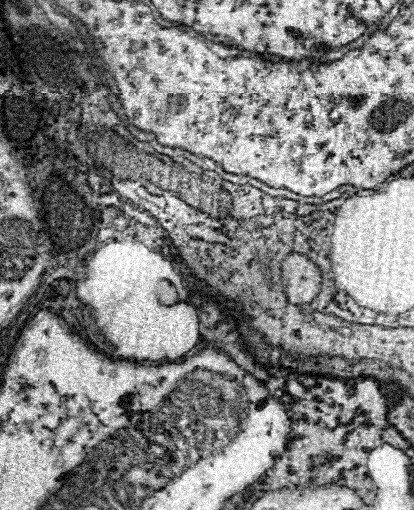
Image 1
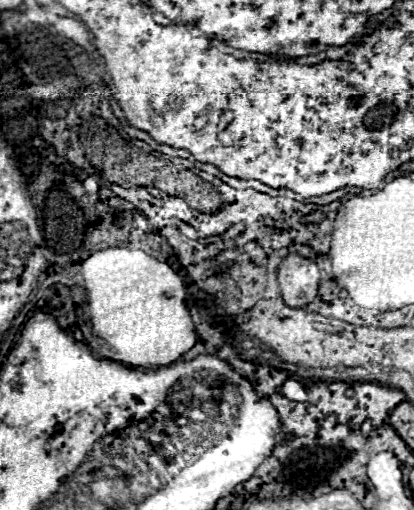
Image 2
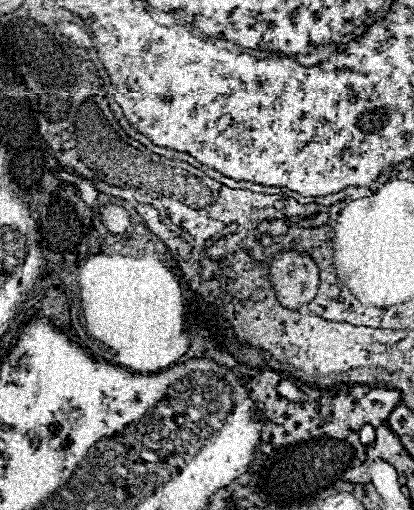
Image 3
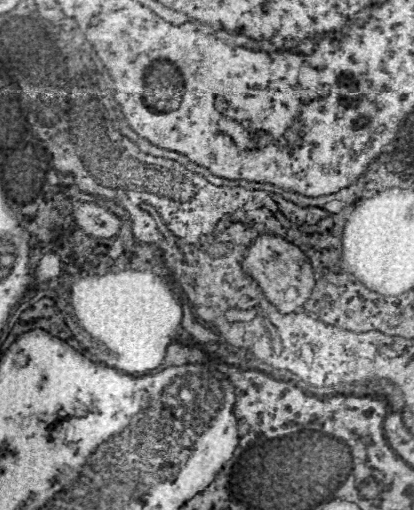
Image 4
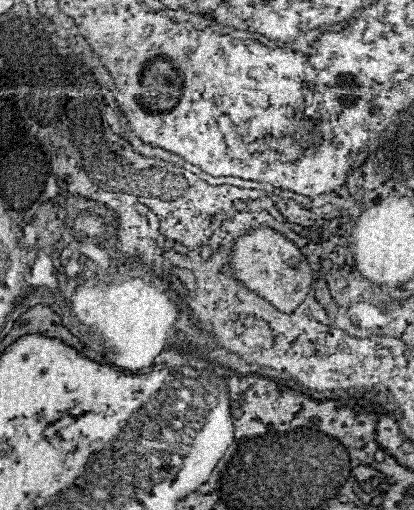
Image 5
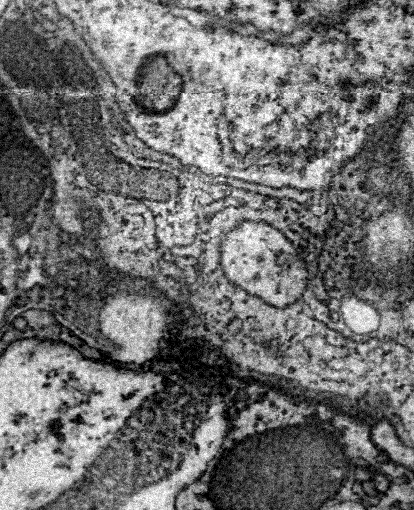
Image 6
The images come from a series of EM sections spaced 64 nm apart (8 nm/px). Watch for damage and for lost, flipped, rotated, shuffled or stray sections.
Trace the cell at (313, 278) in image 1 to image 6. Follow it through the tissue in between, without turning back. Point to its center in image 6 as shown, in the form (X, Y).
(259, 258)

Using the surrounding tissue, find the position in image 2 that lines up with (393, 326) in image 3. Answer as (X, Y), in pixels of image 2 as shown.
(393, 326)

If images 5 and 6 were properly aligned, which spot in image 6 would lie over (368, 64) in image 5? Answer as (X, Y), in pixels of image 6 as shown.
(368, 64)

